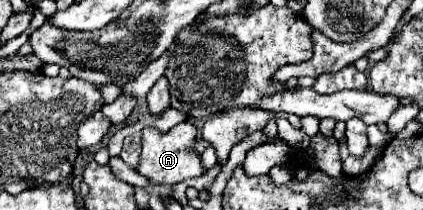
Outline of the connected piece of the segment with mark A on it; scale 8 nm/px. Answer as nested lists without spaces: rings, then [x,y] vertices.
[[[188,122],[176,124],[166,134],[160,134],[156,128],[142,130],[142,154],[140,154],[140,164],[136,172],[148,178],[150,184],[176,184],[204,174],[200,156],[188,150],[188,146],[192,146],[194,140],[196,140],[196,128]]]

